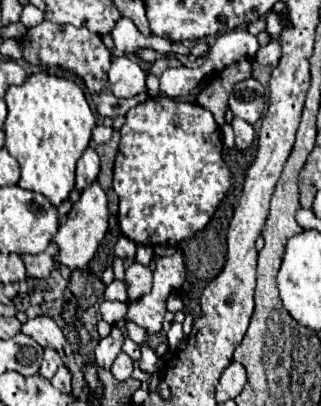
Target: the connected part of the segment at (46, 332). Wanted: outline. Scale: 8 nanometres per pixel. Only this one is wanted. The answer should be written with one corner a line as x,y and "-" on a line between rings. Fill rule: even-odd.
37,316
37,318
29,318
23,328
23,334
31,336
37,344
41,344
43,348
51,346
51,348
59,348
63,350
65,346
65,336
61,332
61,328
49,318
49,316

